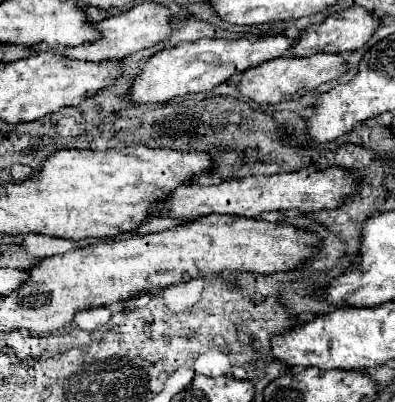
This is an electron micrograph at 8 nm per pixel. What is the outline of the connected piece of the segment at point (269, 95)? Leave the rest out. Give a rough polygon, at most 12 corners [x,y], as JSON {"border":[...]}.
{"border":[[338,54],[248,68],[238,92],[260,106],[300,98],[346,72]]}

